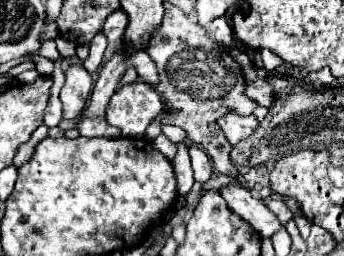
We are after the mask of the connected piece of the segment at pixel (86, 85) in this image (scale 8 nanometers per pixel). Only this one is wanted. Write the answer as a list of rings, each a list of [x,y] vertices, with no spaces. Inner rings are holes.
[[[72,65],[66,71],[66,83],[64,83],[62,91],[60,91],[62,119],[82,121],[90,91],[92,91],[90,73],[84,67],[80,67],[80,65]]]

